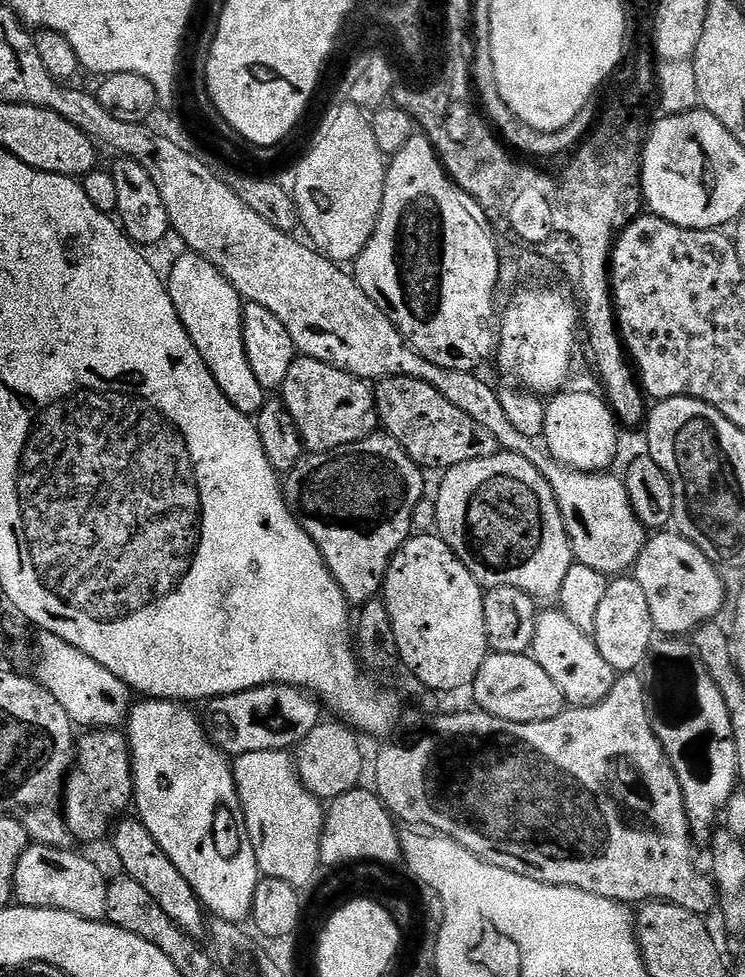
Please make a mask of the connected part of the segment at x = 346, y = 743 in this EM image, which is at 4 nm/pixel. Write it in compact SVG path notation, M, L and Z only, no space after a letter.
M321 722L315 730L299 745L298 771L300 779L304 781L304 787L317 800L331 802L337 800L342 794L361 787L360 779L369 771L370 764L364 761L364 750L359 740L361 737L347 725L334 722Z

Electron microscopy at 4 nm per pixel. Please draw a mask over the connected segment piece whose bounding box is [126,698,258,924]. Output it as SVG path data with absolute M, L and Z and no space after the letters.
M151 698L141 699L138 706L133 707L126 721L126 735L132 757L134 808L140 811L139 823L150 830L154 842L158 842L170 862L189 882L203 907L209 913L212 911L216 920L238 924L238 894L222 900L222 870L236 870L238 860L242 860L244 866L257 864L256 844L249 837L233 765L229 757L216 748L203 722L188 708L191 707L184 702Z

